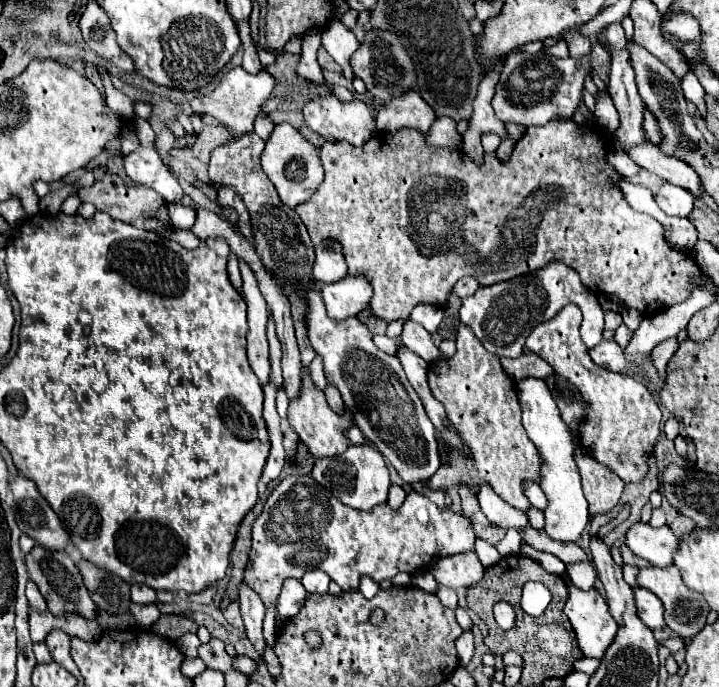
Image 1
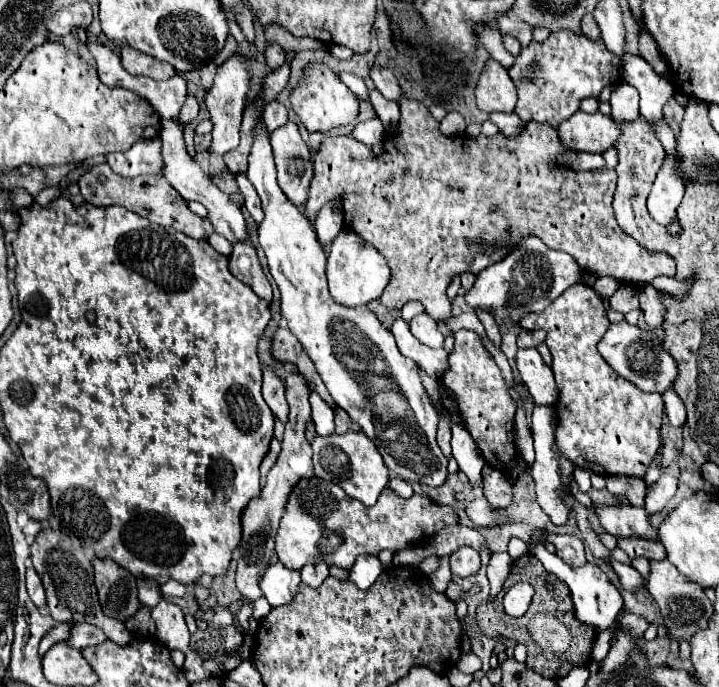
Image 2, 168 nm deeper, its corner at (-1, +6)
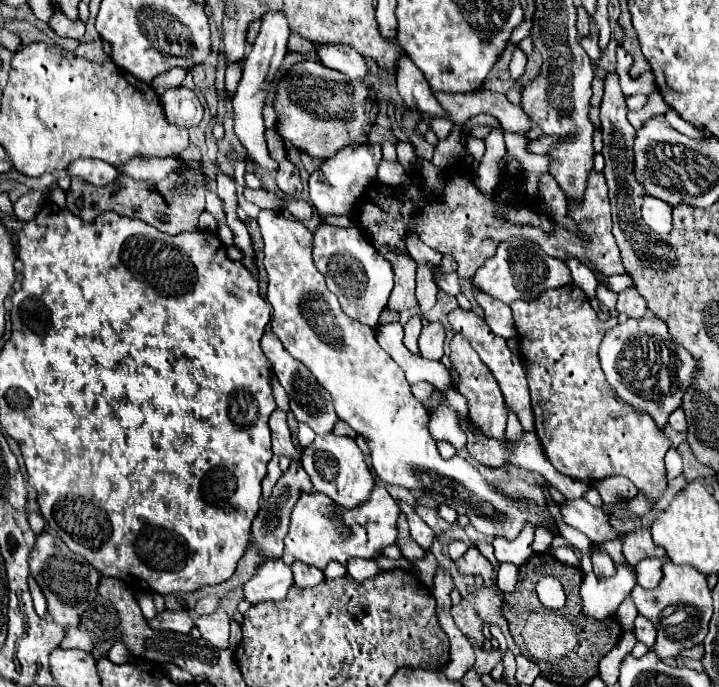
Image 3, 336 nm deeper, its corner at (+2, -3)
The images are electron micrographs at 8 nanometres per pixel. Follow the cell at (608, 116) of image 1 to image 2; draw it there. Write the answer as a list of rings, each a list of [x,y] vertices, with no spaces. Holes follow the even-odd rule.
[[[619,82],[613,86],[611,92],[611,118],[621,124],[623,120],[635,120],[639,118],[639,92],[625,84]]]

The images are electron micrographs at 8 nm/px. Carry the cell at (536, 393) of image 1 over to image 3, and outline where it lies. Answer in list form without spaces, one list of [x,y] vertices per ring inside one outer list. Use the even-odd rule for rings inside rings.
[[[538,527],[538,529],[536,529],[534,551],[536,551],[536,553],[544,553],[544,551],[552,545],[552,539],[554,539],[554,531],[552,531],[552,529],[548,529],[548,527]]]

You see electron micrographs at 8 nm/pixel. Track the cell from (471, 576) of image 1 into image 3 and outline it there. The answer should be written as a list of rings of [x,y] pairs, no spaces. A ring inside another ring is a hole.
[[[470,547],[456,561],[456,567],[462,575],[482,575],[486,583],[490,583],[490,579],[492,579],[492,565],[488,563],[488,559],[484,555],[480,555],[480,551],[476,547]]]

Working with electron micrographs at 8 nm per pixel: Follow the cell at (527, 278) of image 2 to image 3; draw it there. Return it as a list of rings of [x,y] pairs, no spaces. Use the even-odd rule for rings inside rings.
[[[510,239],[510,241],[500,243],[496,255],[488,259],[488,263],[484,263],[484,267],[480,267],[480,271],[476,271],[476,275],[472,277],[472,283],[478,291],[506,305],[520,301],[520,299],[522,301],[536,299],[544,291],[568,285],[570,281],[572,281],[572,273],[566,263],[540,251],[536,243],[524,243],[524,239]]]

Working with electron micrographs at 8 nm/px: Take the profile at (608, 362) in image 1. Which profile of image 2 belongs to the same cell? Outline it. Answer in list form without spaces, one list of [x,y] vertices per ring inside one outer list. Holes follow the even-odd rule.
[[[627,322],[611,324],[603,340],[599,342],[599,352],[605,358],[605,362],[625,380],[635,384],[637,388],[645,392],[659,392],[671,388],[671,384],[677,378],[677,366],[675,358],[671,358],[663,346],[663,336],[655,330],[641,330],[639,326],[631,326]]]

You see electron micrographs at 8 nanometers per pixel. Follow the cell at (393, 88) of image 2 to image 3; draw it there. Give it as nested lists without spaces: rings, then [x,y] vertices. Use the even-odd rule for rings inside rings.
[[[318,45],[318,57],[326,67],[336,69],[338,73],[346,75],[348,79],[366,81],[366,77],[370,75],[370,67],[366,65],[366,59],[360,53],[352,51],[352,47],[322,47],[322,45]]]

